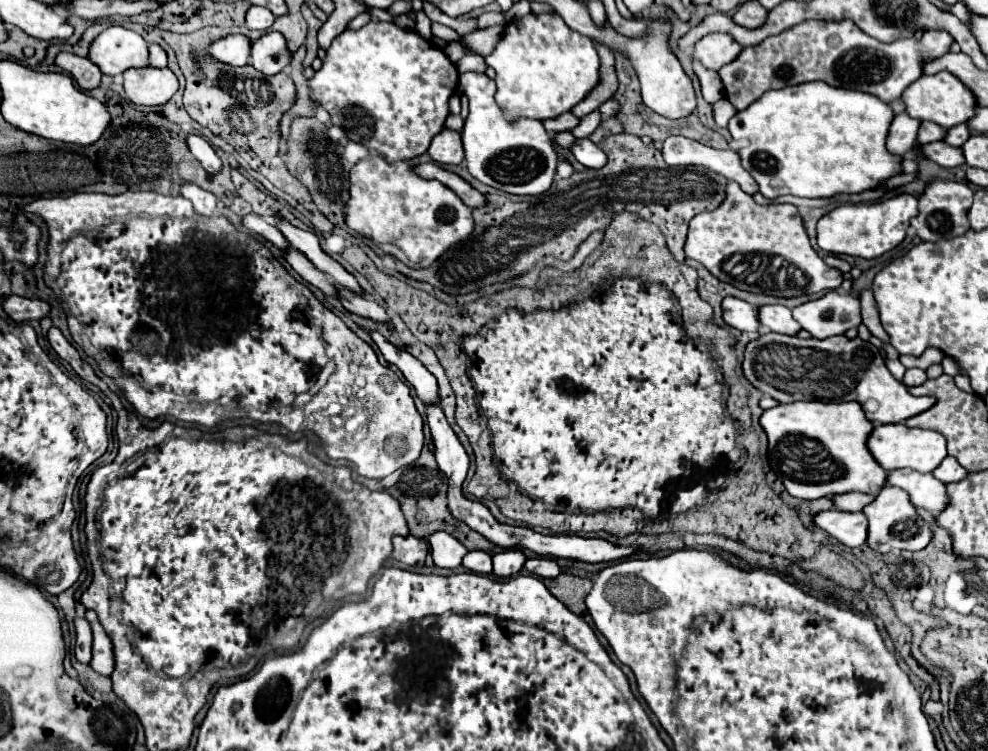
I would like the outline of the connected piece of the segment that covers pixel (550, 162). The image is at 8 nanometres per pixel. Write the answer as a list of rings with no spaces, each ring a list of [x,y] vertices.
[[[467,71],[459,75],[459,91],[469,99],[469,117],[465,119],[461,137],[465,149],[465,163],[469,173],[485,185],[501,189],[511,195],[539,195],[545,193],[555,179],[559,157],[553,149],[549,133],[537,119],[507,121],[503,109],[495,101],[495,81],[485,73]]]

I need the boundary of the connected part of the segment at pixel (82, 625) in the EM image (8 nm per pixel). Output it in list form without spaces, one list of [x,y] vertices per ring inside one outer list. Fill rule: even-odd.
[[[75,619],[75,631],[77,631],[77,643],[75,643],[75,657],[77,661],[91,659],[91,627],[87,619]]]

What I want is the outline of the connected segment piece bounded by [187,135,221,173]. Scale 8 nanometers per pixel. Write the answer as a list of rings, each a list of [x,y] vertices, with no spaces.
[[[187,135],[187,147],[191,155],[209,171],[217,173],[221,169],[221,159],[215,155],[213,147],[201,135]]]

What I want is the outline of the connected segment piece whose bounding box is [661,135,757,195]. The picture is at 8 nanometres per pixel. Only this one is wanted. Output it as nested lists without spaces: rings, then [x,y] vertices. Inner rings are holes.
[[[671,135],[663,141],[663,159],[667,165],[701,165],[713,173],[737,181],[745,193],[757,193],[757,183],[741,167],[735,151],[719,151],[687,137]]]

